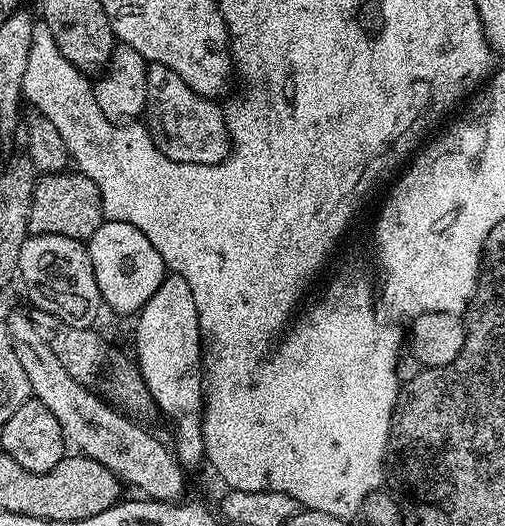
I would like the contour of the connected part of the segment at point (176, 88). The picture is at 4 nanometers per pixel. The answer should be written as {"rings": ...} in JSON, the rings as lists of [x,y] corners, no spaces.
{"rings":[[[151,64],[148,68],[148,105],[146,126],[154,145],[170,161],[214,165],[221,163],[232,149],[232,138],[228,135],[225,108],[219,107],[215,98],[199,95],[166,65]]]}

